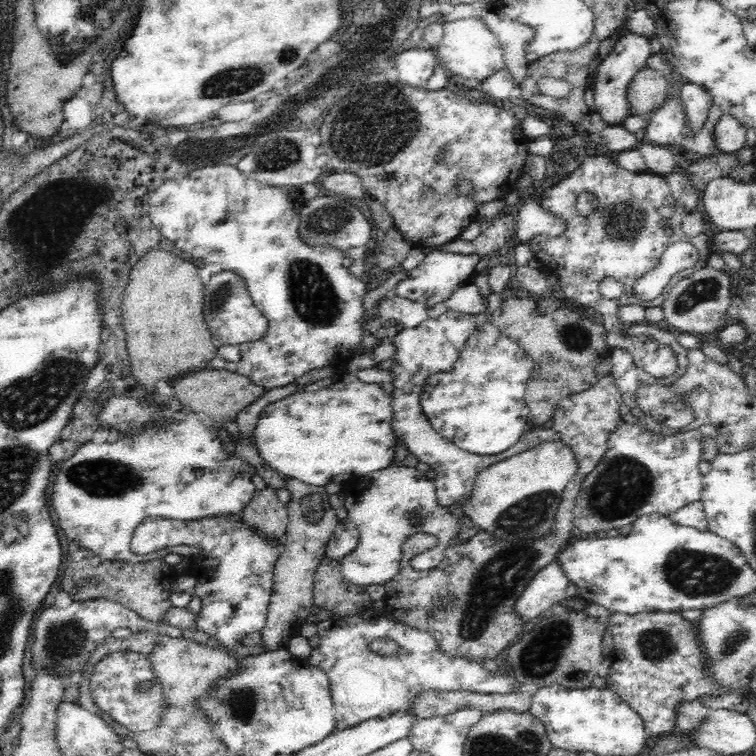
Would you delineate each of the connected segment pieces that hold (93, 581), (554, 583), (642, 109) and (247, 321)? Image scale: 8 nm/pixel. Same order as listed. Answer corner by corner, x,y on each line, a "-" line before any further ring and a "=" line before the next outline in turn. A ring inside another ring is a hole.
77,543
68,550
66,560
68,562
62,574
62,588
74,601
111,600
136,612
144,620
164,623
164,616
172,608
173,592
170,584
181,574
174,565
169,565
162,558
138,563
104,560
94,552
80,548
=
559,562
548,564
527,584
516,602
516,611
524,617
524,622
544,614
552,605
566,599
564,591
568,584
570,581
=
648,67
640,70
628,86
632,114
650,115
664,104
670,92
669,79
663,74
=
224,271
212,274
210,280
203,286
204,320
209,331
218,338
221,346
240,346
246,343
262,340
268,332
268,319
256,307
246,279
236,272

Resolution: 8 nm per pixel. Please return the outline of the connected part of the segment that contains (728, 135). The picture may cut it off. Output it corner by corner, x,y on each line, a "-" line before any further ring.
722,115
713,128
713,139
720,153
737,153
746,142
746,127
730,115

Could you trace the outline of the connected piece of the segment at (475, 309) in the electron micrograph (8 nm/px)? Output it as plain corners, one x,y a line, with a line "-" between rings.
475,283
460,285
446,297
446,300
429,306
427,311
428,315
434,318
448,309
480,315
483,311
483,300
478,285

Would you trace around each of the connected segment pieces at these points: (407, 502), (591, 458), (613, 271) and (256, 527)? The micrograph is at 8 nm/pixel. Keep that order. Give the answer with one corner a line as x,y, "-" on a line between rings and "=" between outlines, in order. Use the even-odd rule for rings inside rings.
399,464
354,478
345,485
344,500
343,506
348,511
346,520
358,528
360,536
356,550
340,560
341,571
346,581
361,587
392,580
400,572
404,541
417,532
438,537
438,544
413,558
411,566
418,571
436,568
448,548
455,545
454,538
460,536
464,526
465,518
438,506
434,480
414,466
=
607,375
600,378
591,388
567,396
559,404
553,417
552,429
558,434
559,440
568,444
575,452
578,470
572,477
572,482
566,485
564,496
576,496
581,490
580,484
586,475
600,462
608,442
608,433
618,424
622,396
614,387
614,379
=
607,155
587,156
576,170
565,175
560,182
546,189
542,196
538,197
538,201
540,201
540,205
542,205
542,208
546,212
564,221
565,229
559,235
538,233
532,236
527,243
534,251
534,264
537,264
539,267
544,266
558,275
560,285
562,285
562,292
564,296
567,296
569,302
577,302
578,304
582,304
582,306
590,306
590,308
594,308
594,310
601,314
603,325
607,330
607,342
609,346
612,349
620,348
620,350
626,350
632,356
632,360
634,360
634,364
641,374
650,374
654,378
664,378
675,374
679,360
674,349
658,341
654,336
623,333
622,330
625,327
625,322
618,317
618,310
622,306
630,306
630,304
639,304
646,308
661,306
666,300
669,288
679,280
686,278
689,272
696,272
696,270
706,265
710,255
713,253
712,247
710,247
713,237
702,233
700,236
690,238
682,232
680,223
683,216
687,213
684,209
676,207
673,216
668,219
664,218
658,212
661,206
674,206
674,198
670,193
669,184
666,182
665,176
650,172
637,173
625,170
618,162
-
585,192
590,192
590,194
594,195
598,204
590,214
580,215
578,213
578,205
576,204
580,194
585,194
-
682,241
691,242
696,247
696,250
699,252
697,261
691,266
689,271
676,273
660,296
651,301
640,300
633,291
636,280
643,278
645,274
648,274
650,270
658,266
668,246
674,244
674,242
-
604,278
614,278
616,282
620,282
624,286
624,292
622,292
622,296
618,300
610,300
610,298
602,296
600,282
=
266,485
256,490
242,515
242,522
270,544
284,544
289,524
285,504
278,500
276,491

